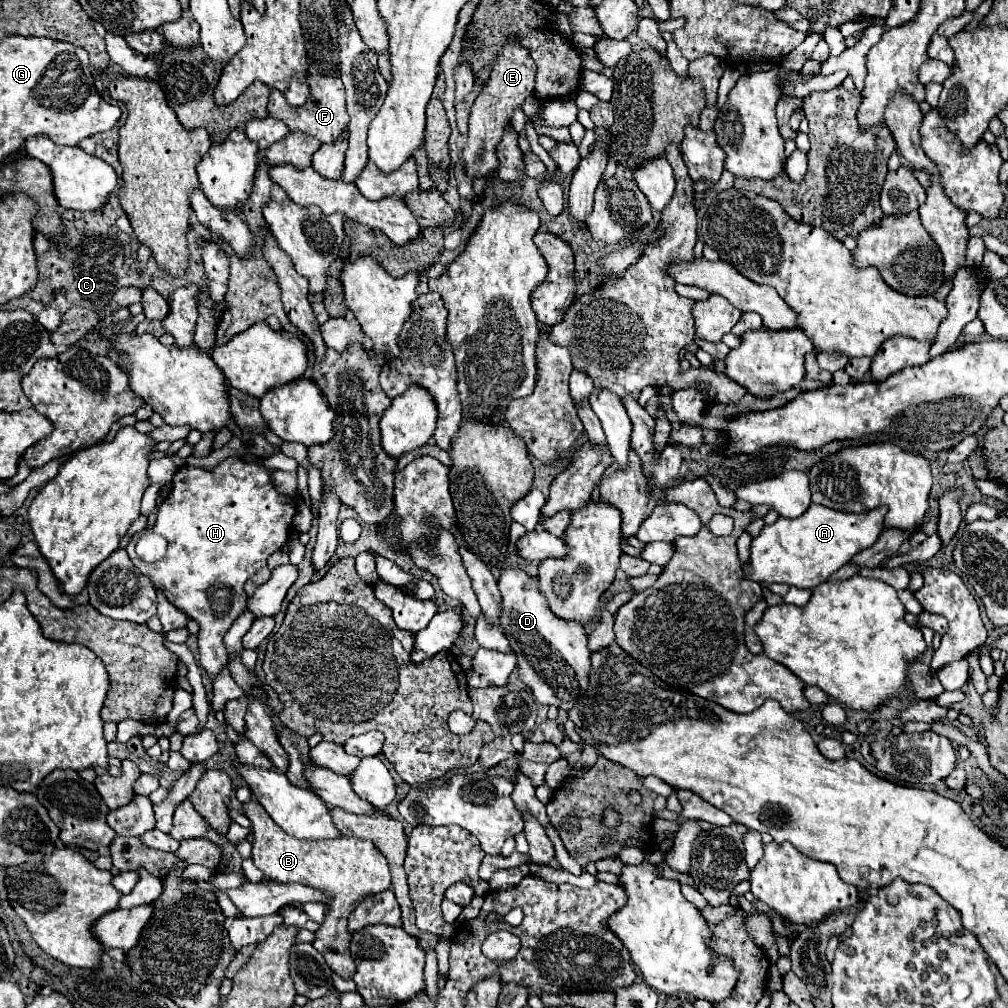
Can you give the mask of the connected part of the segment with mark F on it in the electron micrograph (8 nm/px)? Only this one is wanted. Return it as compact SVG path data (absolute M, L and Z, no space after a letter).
M308 72L308 102L304 102L304 106L290 106L280 92L272 90L268 100L268 112L270 116L286 122L286 126L292 132L310 134L318 138L322 144L336 142L336 138L348 128L348 112L342 80L338 76L324 76L320 72Z

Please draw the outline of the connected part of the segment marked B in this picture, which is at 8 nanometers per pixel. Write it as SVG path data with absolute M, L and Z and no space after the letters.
M244 802L242 812L252 822L252 860L264 872L268 880L274 882L298 882L304 886L318 888L332 896L330 912L326 914L320 930L316 932L314 948L322 952L326 964L340 974L342 978L354 976L354 962L350 956L350 938L346 930L346 920L352 910L366 898L378 892L384 892L392 886L388 862L382 858L380 850L368 840L358 838L332 838L332 840L298 840L286 834L276 822L266 814L266 810L256 802Z

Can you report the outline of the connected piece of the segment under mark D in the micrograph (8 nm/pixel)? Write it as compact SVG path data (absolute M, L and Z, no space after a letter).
M504 568L498 578L502 594L500 628L518 656L520 680L532 690L538 704L570 708L588 690L590 648L582 624L568 622L552 614L548 600L538 590L538 582L518 568Z

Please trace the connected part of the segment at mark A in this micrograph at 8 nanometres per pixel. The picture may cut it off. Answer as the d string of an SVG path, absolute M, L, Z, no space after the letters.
M810 504L800 518L790 520L780 516L774 524L764 526L760 536L752 540L750 564L744 566L744 574L764 586L784 582L788 586L812 590L826 582L838 568L848 564L858 552L870 548L878 540L884 528L886 510L886 506L878 506L864 514L852 514Z

